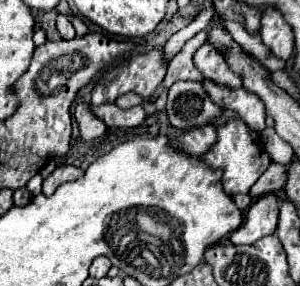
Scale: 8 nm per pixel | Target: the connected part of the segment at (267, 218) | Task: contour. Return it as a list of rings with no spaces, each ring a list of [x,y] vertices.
[[[275,194],[261,196],[255,200],[245,216],[245,222],[231,234],[233,244],[255,244],[259,238],[269,236],[277,230],[279,204]]]

